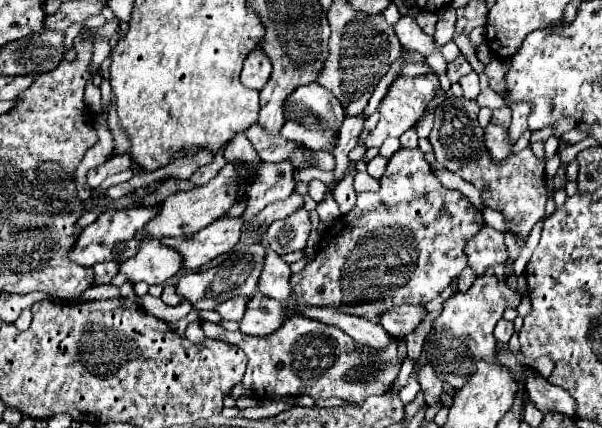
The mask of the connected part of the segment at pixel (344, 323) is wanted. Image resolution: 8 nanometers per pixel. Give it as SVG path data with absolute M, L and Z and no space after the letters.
M302 305L298 307L302 315L328 323L328 325L336 325L338 329L342 329L346 335L350 335L360 347L370 347L370 349L386 349L390 345L390 339L394 339L390 333L382 331L380 325L374 325L362 317L356 315L346 315L346 313L336 313L328 307L310 307L310 305Z

